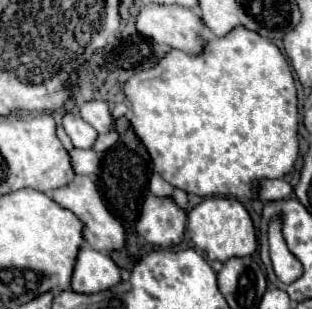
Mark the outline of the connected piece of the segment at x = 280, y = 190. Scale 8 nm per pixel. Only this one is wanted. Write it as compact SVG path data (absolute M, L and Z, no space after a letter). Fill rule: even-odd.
M283 178L261 180L259 182L259 188L257 188L259 200L283 200L283 198L289 198L291 192L293 192L291 184L285 182Z

